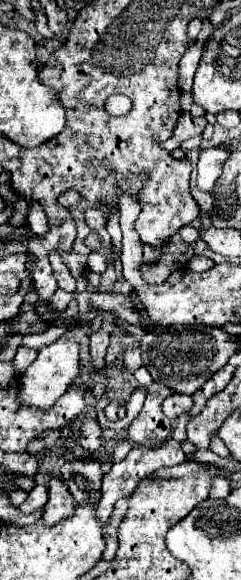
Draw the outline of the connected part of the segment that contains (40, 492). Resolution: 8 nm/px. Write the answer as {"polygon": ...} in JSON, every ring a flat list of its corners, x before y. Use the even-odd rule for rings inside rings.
{"polygon":[[37,484,37,486,33,486,33,490,29,492,27,500,19,506,19,510,21,510,21,512,25,512,25,514,31,514,33,510,43,508,43,506,45,506,45,502,47,502,47,488,45,488,45,486,41,486,41,484]]}

